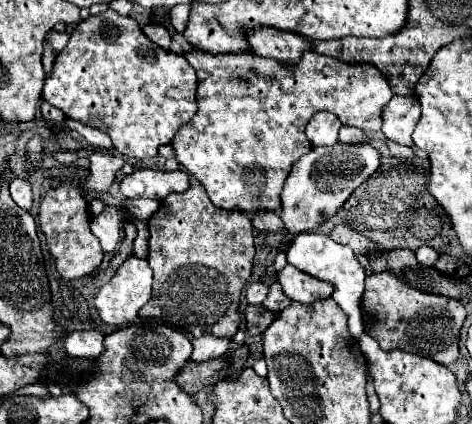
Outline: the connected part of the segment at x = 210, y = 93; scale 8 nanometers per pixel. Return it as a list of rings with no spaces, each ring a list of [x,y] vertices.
[[[199,49],[185,53],[187,61],[197,71],[197,113],[185,123],[171,141],[177,161],[193,175],[207,191],[211,203],[229,211],[279,211],[283,181],[293,163],[311,151],[305,137],[305,125],[311,115],[321,109],[335,113],[343,125],[359,127],[363,131],[381,129],[381,113],[385,103],[393,97],[383,73],[369,63],[343,63],[315,51],[307,51],[297,65],[275,63],[259,55],[211,55]]]

